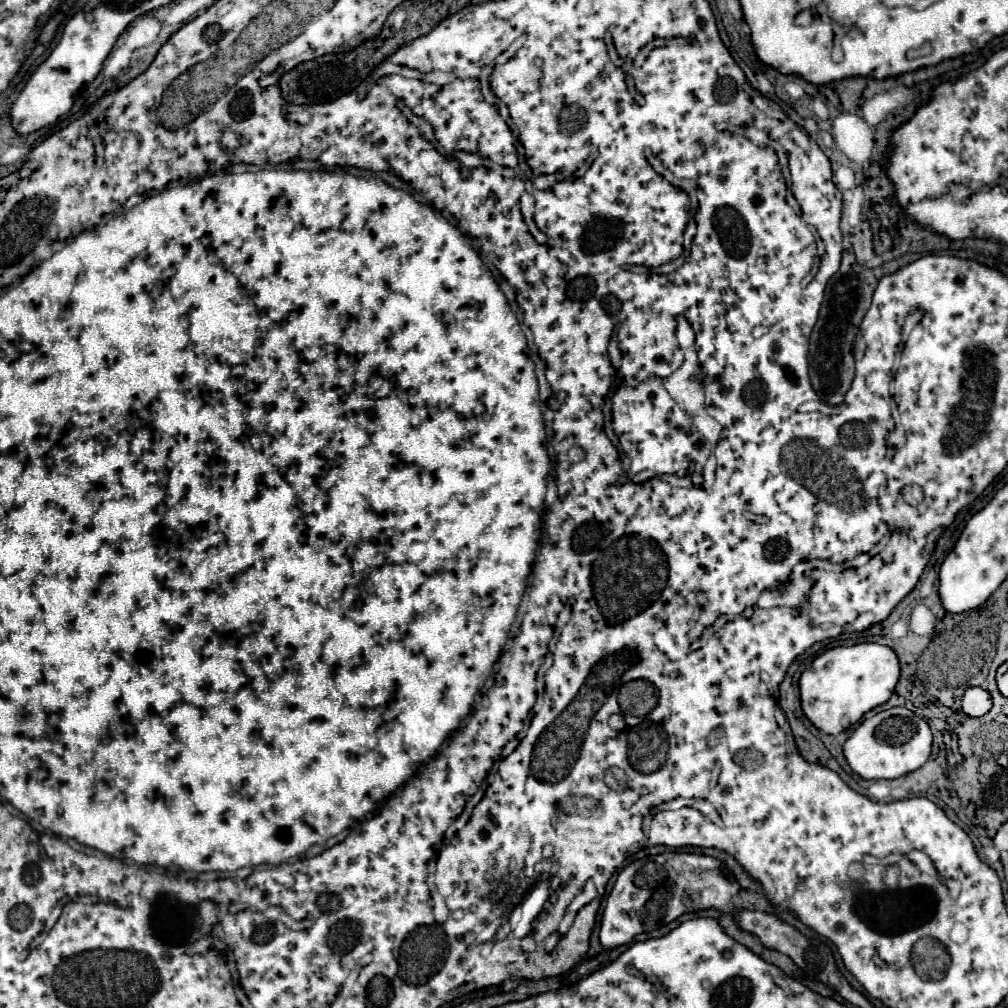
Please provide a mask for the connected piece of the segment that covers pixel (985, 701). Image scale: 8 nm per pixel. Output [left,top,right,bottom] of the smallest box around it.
[962,688,992,716]

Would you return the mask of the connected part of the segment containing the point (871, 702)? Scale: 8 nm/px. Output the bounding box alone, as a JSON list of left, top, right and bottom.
[800,642,900,734]

